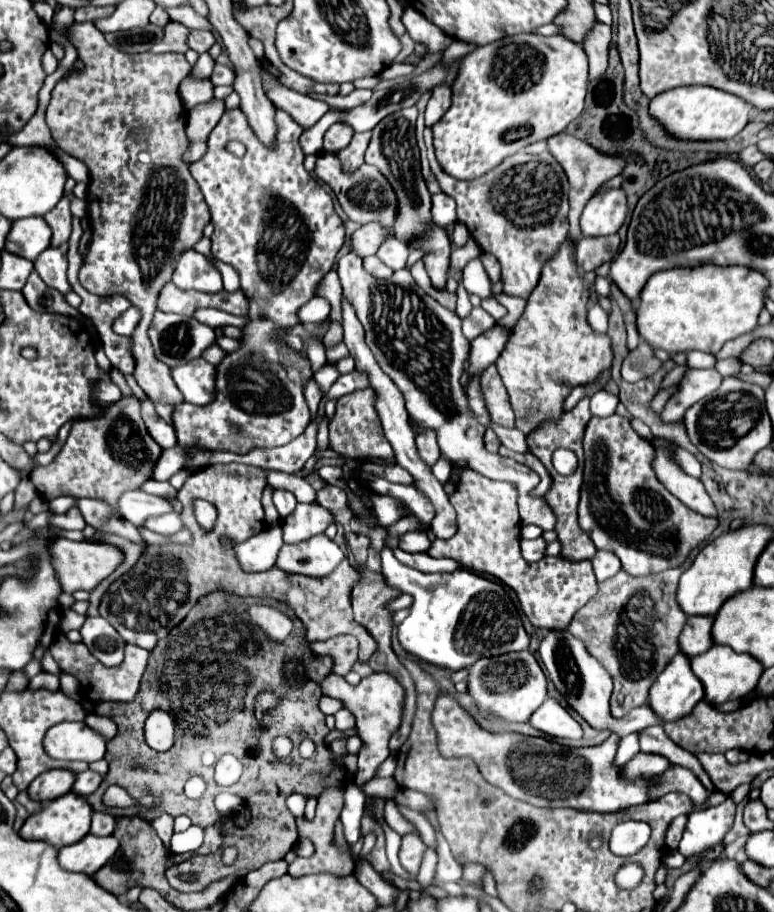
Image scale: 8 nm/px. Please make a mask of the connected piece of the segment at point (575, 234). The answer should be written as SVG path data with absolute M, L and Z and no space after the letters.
M558 133L554 137L548 139L548 151L560 161L560 165L564 167L566 175L568 175L568 181L570 181L570 213L568 213L568 219L570 219L570 233L568 237L578 241L580 239L580 227L578 227L578 219L582 215L582 209L584 205L588 203L588 199L596 193L596 189L610 181L612 177L616 177L618 173L624 171L626 167L626 157L624 155L606 155L606 153L600 153L598 149L594 149L590 143L582 141L582 139L576 139L568 133Z

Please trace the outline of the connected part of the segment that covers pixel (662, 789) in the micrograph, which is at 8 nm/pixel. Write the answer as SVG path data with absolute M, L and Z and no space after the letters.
M672 765L666 773L658 775L658 779L654 781L654 787L652 787L652 799L658 799L658 797L662 797L668 791L686 793L690 797L690 801L694 801L694 807L704 807L706 805L708 791L694 777L694 773L684 769L684 767Z

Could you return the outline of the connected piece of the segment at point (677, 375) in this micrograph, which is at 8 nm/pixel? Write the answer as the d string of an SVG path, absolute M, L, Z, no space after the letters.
M676 365L676 367L674 367L670 373L666 373L666 377L664 377L664 381L662 381L660 389L668 389L668 387L676 385L676 383L682 379L684 371L686 371L686 367L682 367L682 365Z

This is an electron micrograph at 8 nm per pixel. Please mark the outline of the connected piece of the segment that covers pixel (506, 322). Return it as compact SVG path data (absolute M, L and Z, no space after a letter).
M498 293L496 299L508 309L508 315L506 315L504 319L500 319L498 325L502 325L502 327L514 327L516 321L518 321L518 317L520 317L522 311L524 311L526 301L520 299L520 297L508 297L506 293Z

